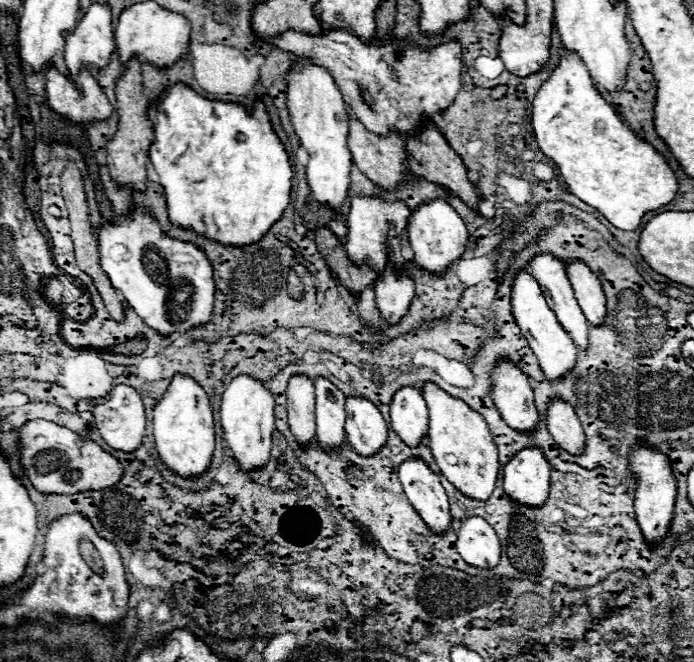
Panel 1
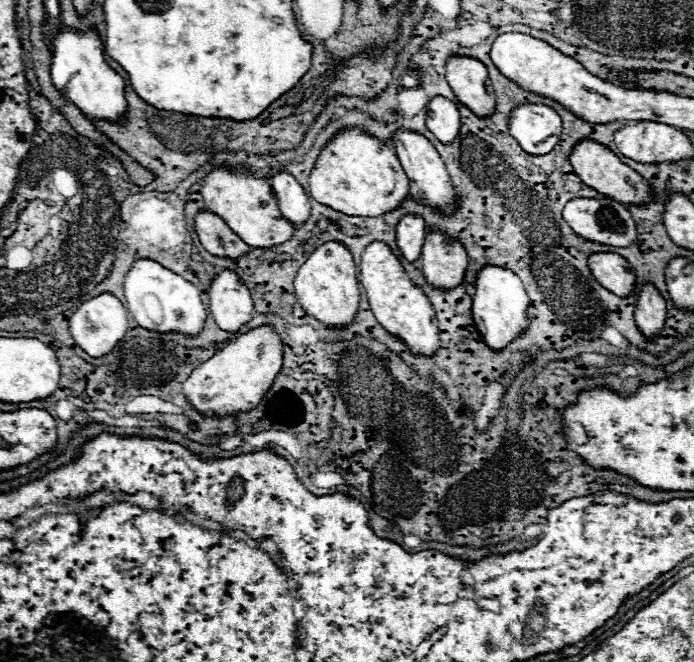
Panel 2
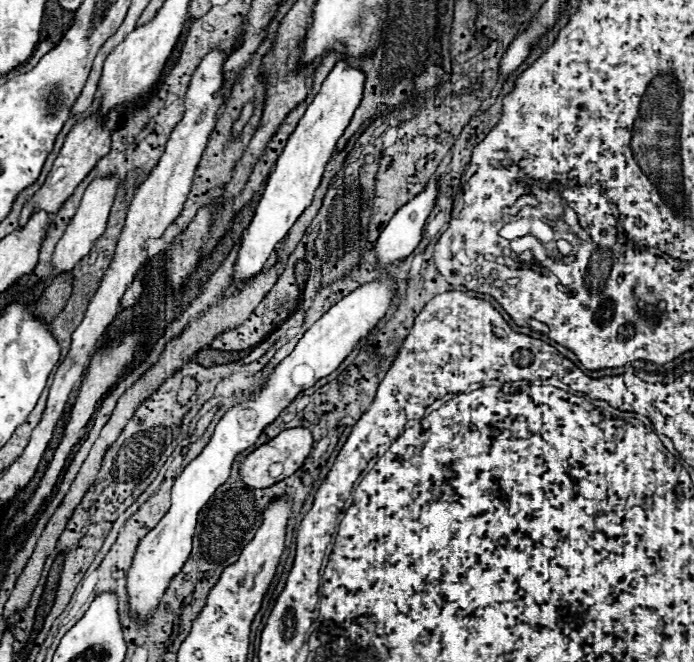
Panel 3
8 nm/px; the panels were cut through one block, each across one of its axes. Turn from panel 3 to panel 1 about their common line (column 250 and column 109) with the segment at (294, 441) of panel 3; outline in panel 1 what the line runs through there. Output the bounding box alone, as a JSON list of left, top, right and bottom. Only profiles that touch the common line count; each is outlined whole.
[20,420,124,494]

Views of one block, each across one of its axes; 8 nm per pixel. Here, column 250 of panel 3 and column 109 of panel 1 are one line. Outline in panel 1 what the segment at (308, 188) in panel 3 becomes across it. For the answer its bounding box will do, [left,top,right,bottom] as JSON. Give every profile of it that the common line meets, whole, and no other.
[98,208,214,334]

